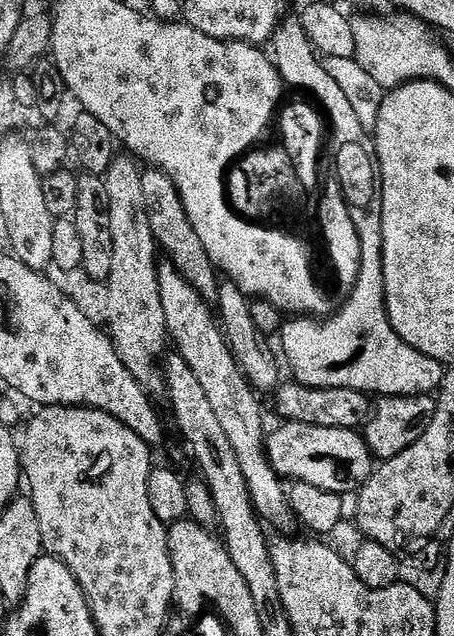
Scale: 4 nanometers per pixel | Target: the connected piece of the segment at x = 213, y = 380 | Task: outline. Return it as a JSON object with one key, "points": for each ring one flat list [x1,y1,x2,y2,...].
{"points":[[161,265,159,271,160,295,166,324,172,322,170,330,176,330,175,338,180,338,180,344,175,349,178,351,184,346,179,354,188,354,186,364,190,366,190,371,194,372,195,379,204,382,202,389,208,390,208,398,212,398,212,406,216,406,220,422,224,422,226,440,237,457,257,517,261,523,268,526,277,526,280,530,290,529,294,526,292,509,284,499,284,482,268,462,265,452,266,429,264,430,264,418,260,415,260,404,256,400,257,393,248,385,234,356,230,354,230,348,227,347,213,311,211,314,207,304,203,302,205,299,173,265]]}

